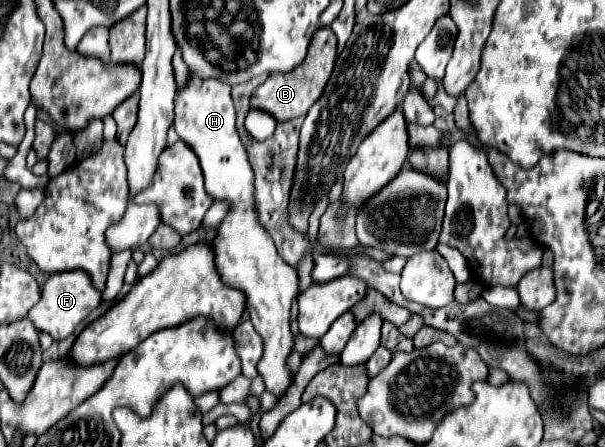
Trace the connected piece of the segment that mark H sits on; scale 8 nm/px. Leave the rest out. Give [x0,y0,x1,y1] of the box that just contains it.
[173,75,299,395]

